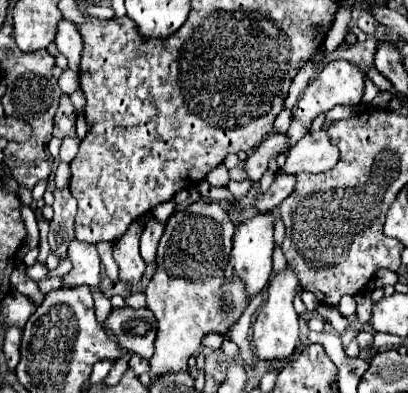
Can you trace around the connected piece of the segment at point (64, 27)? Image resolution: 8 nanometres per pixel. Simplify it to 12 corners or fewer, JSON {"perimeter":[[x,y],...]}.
{"perimeter":[[62,18],[54,42],[78,72],[84,48],[74,22]]}

